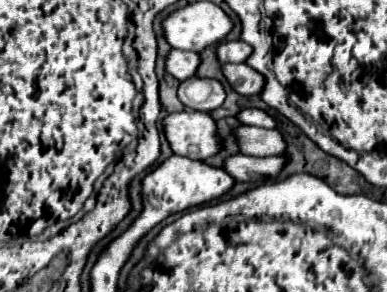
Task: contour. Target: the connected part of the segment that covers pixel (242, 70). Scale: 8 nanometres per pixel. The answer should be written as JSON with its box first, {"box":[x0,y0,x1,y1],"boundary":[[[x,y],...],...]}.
{"box":[222,63,264,97],"boundary":[[[224,63],[222,73],[224,73],[226,81],[230,83],[230,87],[238,95],[252,97],[252,95],[258,95],[262,91],[262,85],[264,85],[262,75],[258,71],[254,71],[252,67],[248,67],[246,63],[240,63],[240,65]]]}

